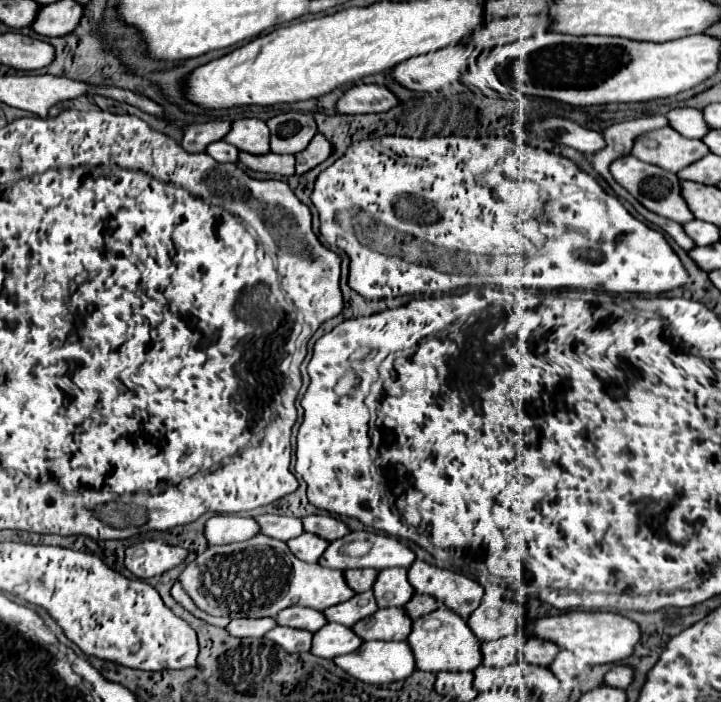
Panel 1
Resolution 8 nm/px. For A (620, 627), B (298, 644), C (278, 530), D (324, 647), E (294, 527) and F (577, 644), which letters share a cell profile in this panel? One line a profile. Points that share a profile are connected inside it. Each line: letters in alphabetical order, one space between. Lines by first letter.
A F
B
C E
D

